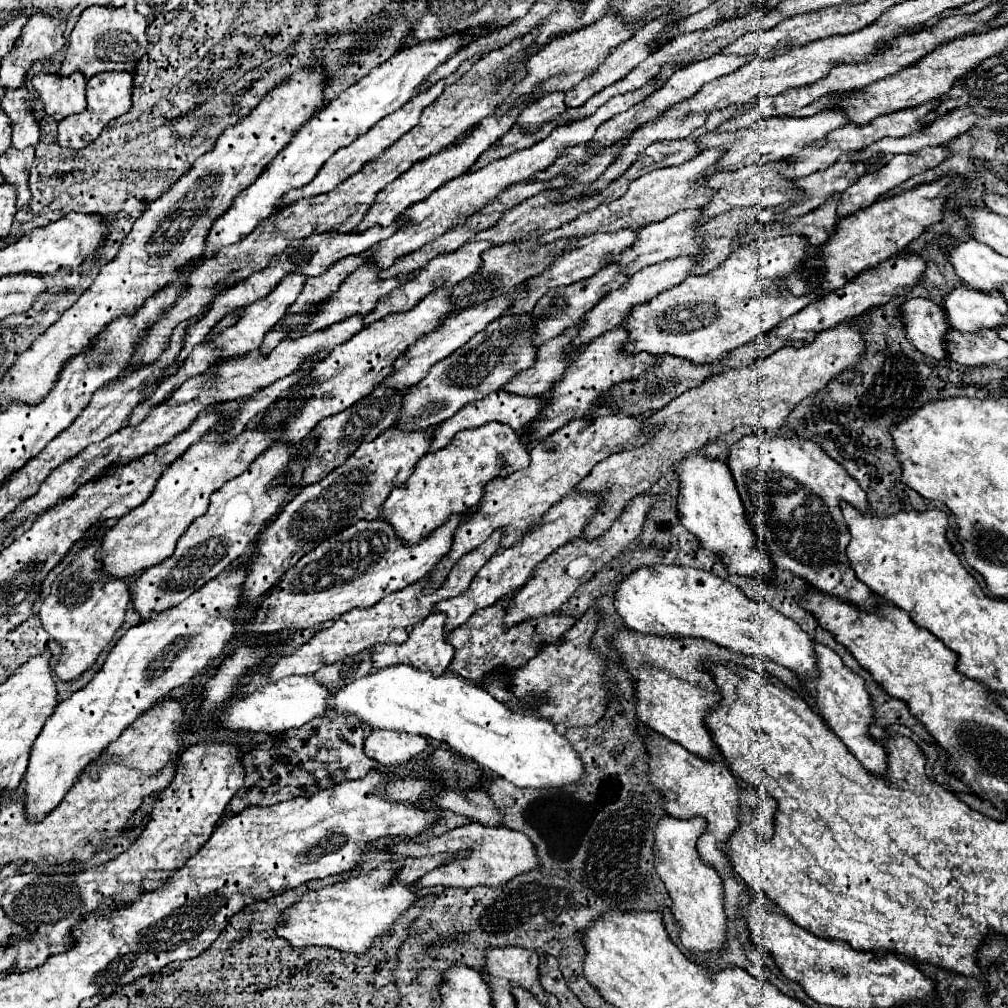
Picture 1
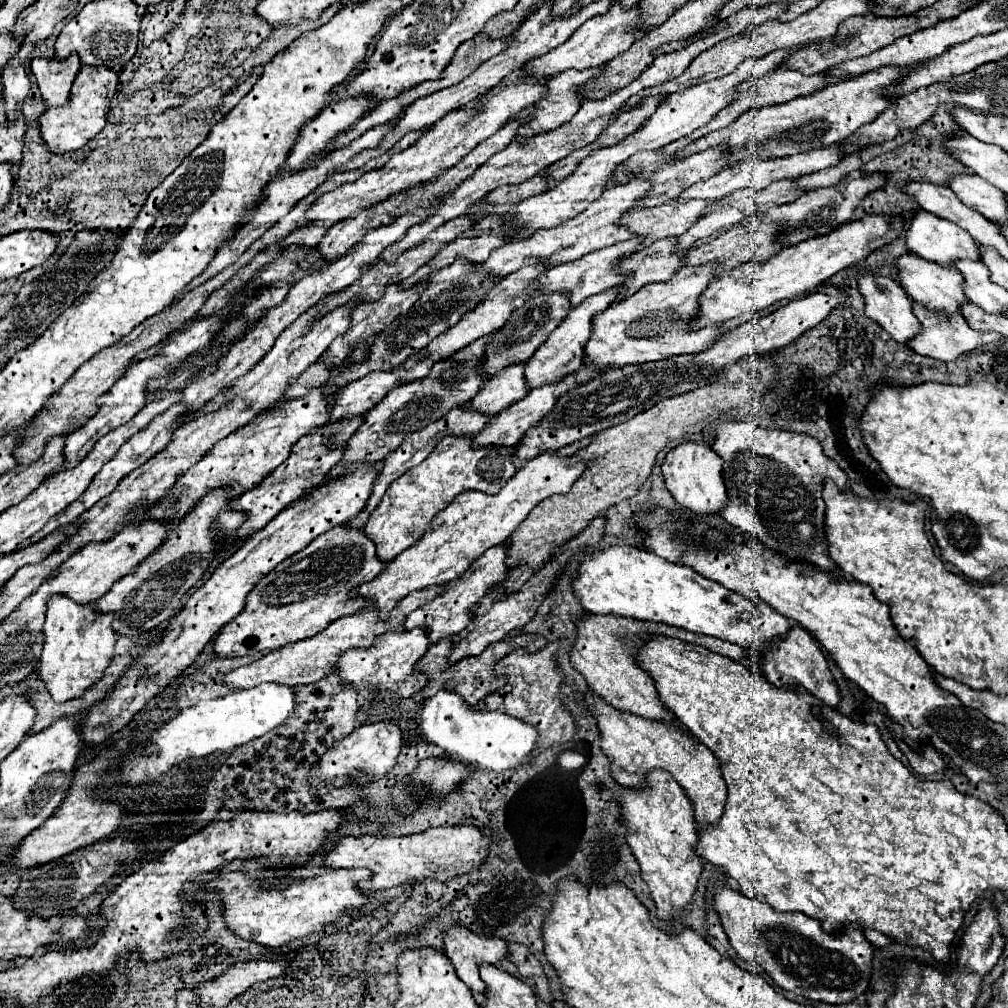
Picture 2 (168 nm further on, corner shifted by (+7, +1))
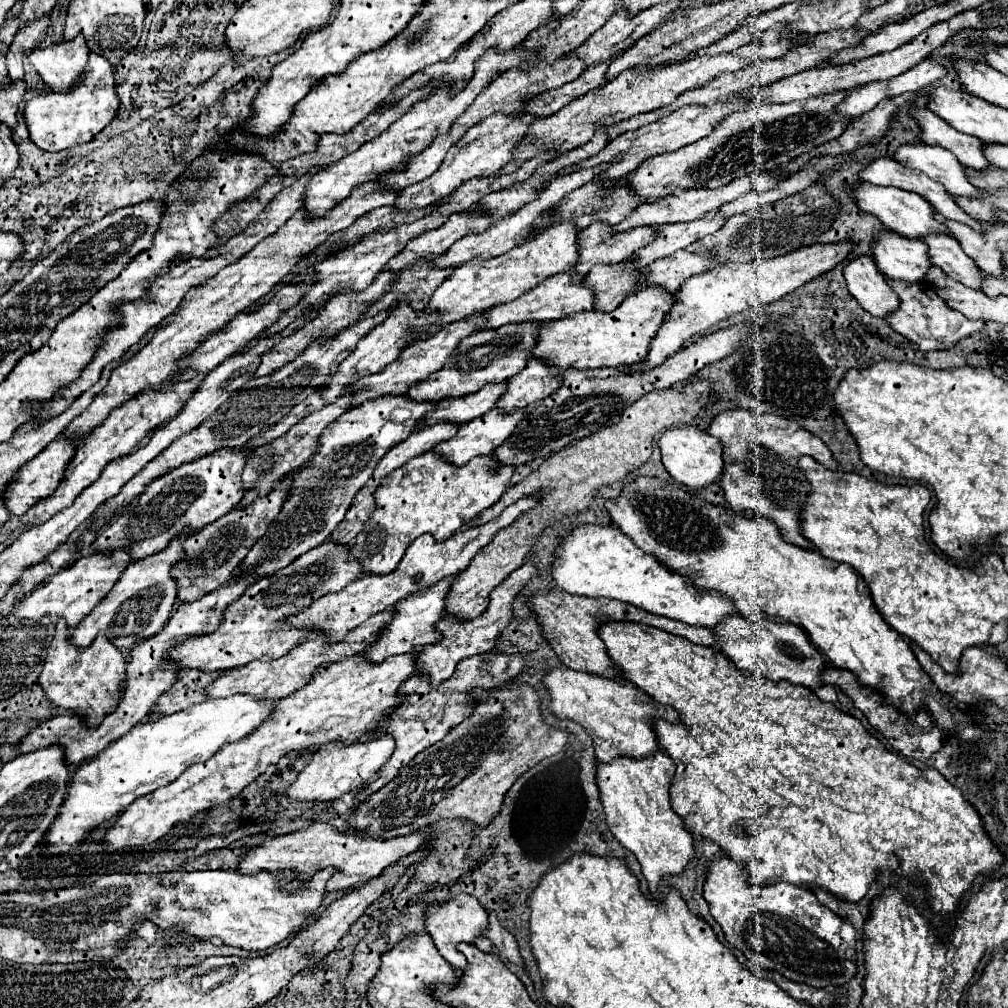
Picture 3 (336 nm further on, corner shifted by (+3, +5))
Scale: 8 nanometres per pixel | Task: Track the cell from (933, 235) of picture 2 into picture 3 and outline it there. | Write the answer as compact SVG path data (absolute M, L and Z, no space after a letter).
M862 182L862 186L858 186L858 190L854 190L854 198L860 206L860 210L880 218L884 222L884 226L888 226L892 232L906 236L906 238L916 238L916 240L924 240L930 234L950 234L950 230L946 230L946 224L938 222L934 218L934 206L930 206L930 202L926 202L926 198L922 198L920 194L914 194L902 188L886 188L886 186L876 186L870 182Z

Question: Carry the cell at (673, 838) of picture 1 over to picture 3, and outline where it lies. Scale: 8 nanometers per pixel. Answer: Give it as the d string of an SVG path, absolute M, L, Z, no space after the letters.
M662 748L658 754L644 760L616 758L610 764L598 762L596 778L606 812L606 824L614 838L636 854L652 894L660 892L664 876L682 874L694 858L694 838L684 830L680 816L670 806L668 788L674 772L674 760Z

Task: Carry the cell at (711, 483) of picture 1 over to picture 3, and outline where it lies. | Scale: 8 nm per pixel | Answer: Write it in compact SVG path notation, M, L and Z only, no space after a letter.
M682 426L682 428L672 428L672 430L664 432L660 438L660 450L662 450L662 464L668 470L668 474L676 482L684 484L686 488L690 488L694 492L708 488L710 484L718 482L722 476L724 462L722 462L720 440L694 426Z

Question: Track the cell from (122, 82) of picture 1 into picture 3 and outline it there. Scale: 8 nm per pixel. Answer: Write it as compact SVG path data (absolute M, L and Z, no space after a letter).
M92 52L80 80L74 84L70 92L66 94L48 92L44 96L32 98L26 104L24 118L30 130L30 140L46 152L60 152L60 150L90 142L116 116L118 104L120 100L116 96L112 66L110 62L106 62L106 58Z

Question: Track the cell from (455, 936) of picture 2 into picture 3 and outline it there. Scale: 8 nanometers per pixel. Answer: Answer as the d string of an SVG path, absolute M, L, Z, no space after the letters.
M458 894L454 900L440 904L440 906L428 906L430 910L426 910L426 930L432 936L438 952L460 972L466 970L468 962L464 958L462 952L456 950L456 944L466 942L466 944L474 944L476 938L484 936L484 930L488 928L488 912L478 904L476 898L472 898L470 894Z

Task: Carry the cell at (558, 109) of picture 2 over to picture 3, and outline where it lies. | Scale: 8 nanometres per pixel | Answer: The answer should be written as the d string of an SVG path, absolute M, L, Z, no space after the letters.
M538 96L522 98L520 108L514 114L492 114L490 118L484 118L482 122L478 122L478 126L472 126L462 136L462 140L448 150L442 166L434 172L434 178L426 178L426 182L418 182L418 184L402 190L396 206L402 210L424 208L424 206L440 202L444 196L452 194L462 182L466 182L470 178L498 174L502 170L502 166L506 166L506 162L510 162L510 158L514 156L514 150L526 140L530 124L536 120L534 114L526 112L528 102L534 98L538 98Z

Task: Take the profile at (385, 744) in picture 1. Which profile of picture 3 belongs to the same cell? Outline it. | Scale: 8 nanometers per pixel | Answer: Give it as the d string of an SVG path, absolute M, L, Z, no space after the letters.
M378 734L376 738L368 740L368 742L354 742L354 744L344 744L344 742L328 742L326 746L320 746L318 752L314 752L312 762L298 774L296 782L286 790L286 796L292 800L336 800L342 794L364 786L366 782L370 782L374 778L374 772L380 770L380 766L384 766L388 762L388 758L394 752L394 738L390 734Z

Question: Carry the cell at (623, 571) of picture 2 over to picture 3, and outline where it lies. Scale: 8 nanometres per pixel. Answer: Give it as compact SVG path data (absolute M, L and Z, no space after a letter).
M576 526L556 550L552 578L558 588L570 594L628 602L646 612L710 630L724 618L736 614L736 606L730 598L718 592L698 590L684 576L666 570L662 562L658 562L652 554L642 552L616 526Z

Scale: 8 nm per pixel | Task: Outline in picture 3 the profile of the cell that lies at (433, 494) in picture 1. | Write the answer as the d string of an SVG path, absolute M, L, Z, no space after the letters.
M434 450L412 458L408 464L388 474L388 478L378 486L374 494L376 510L352 542L350 558L358 558L364 572L392 572L402 560L406 548L420 534L430 532L436 540L446 540L456 530L470 524L482 510L498 502L506 492L512 474L514 468L500 464L494 456L476 456L464 466L446 462L446 458Z

